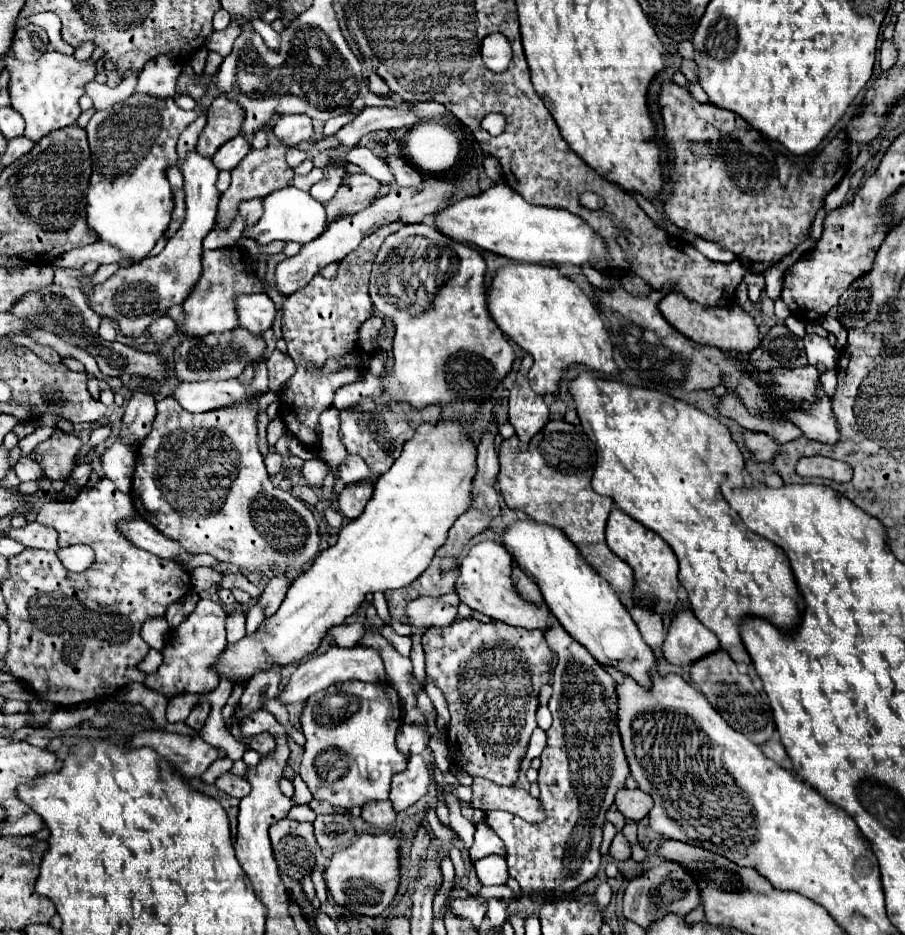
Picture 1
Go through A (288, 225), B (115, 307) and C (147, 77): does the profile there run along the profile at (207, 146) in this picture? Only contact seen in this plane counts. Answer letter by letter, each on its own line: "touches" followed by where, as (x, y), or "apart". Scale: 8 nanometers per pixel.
A: apart
B: touches (202, 154)
C: apart

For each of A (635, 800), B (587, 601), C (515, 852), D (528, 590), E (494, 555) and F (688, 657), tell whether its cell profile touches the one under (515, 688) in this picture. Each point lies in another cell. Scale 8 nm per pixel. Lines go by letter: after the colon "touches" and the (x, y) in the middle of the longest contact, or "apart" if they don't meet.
A: apart
B: apart
C: touches (548, 644)
D: apart
E: touches (517, 626)
F: apart

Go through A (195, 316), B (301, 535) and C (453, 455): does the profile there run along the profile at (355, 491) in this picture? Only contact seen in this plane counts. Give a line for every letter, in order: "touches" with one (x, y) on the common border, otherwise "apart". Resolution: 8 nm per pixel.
A: apart
B: apart
C: touches (365, 505)

